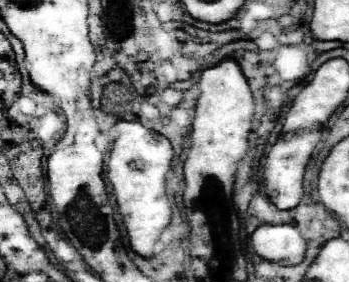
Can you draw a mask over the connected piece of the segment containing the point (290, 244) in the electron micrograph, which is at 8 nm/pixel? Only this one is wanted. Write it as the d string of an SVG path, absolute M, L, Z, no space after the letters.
M261 225L251 235L259 257L279 265L297 265L305 259L305 239L293 225Z

